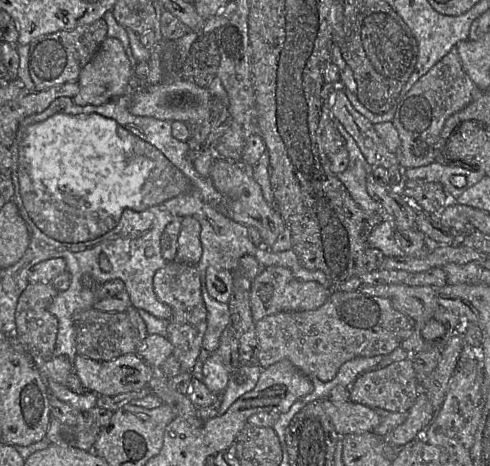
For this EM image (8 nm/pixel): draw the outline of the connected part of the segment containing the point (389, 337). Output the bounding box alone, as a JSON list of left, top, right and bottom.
[255,290,414,381]

